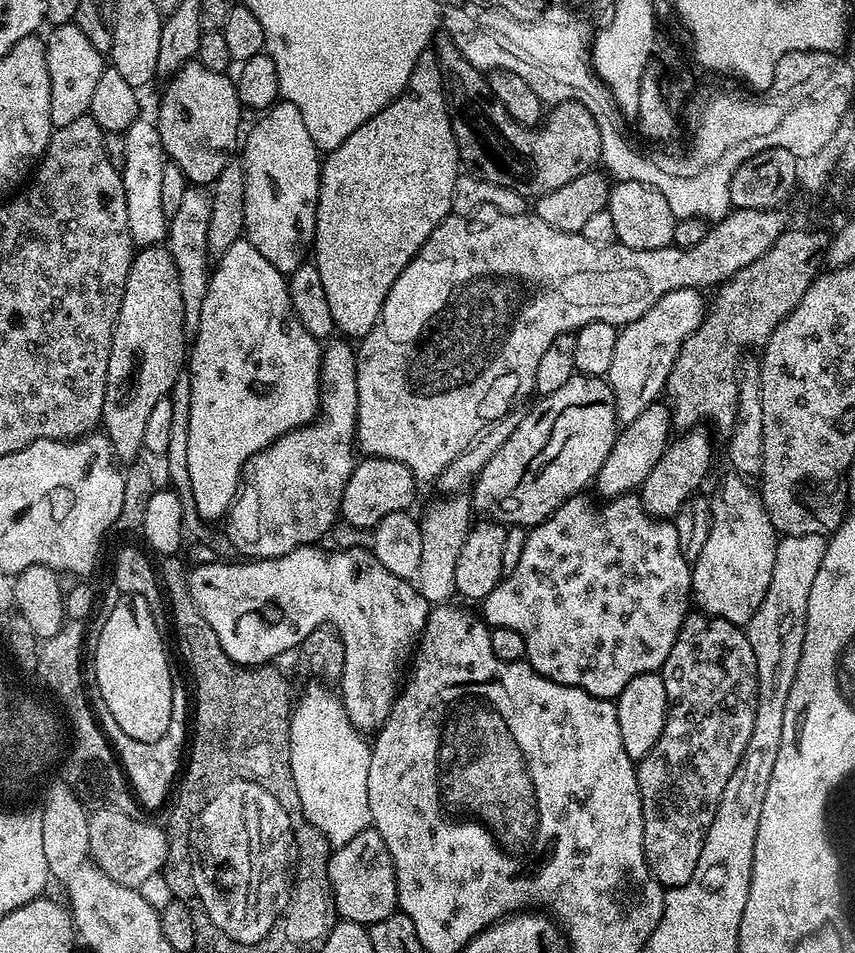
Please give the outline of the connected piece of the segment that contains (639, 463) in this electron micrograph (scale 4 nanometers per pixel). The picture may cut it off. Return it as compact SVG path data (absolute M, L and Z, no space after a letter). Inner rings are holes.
M664 402L652 404L642 410L642 414L634 418L634 422L621 427L614 446L610 454L606 454L606 462L602 462L602 470L598 470L594 481L594 488L601 492L601 497L611 498L635 493L643 485L646 474L654 470L654 462L662 458L673 432L672 413Z

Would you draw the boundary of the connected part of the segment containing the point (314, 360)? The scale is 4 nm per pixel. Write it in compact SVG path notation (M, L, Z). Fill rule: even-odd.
M241 238L226 250L215 261L208 277L208 289L206 298L202 298L202 310L199 318L194 322L196 337L191 337L190 351L186 356L186 373L190 380L190 418L189 418L189 442L187 443L187 465L190 474L190 486L192 487L194 506L201 521L216 520L227 517L228 509L240 486L240 471L249 457L261 452L266 446L273 444L282 434L286 434L295 428L301 428L304 424L316 419L316 413L320 410L320 354L322 351L321 341L316 340L298 322L298 318L292 309L288 294L288 282L285 273L274 270L266 258L252 245L251 239Z

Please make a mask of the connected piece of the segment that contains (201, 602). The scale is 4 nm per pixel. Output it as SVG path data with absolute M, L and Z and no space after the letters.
M305 546L303 548L294 548L286 554L274 556L269 560L252 558L247 562L240 562L244 564L218 563L197 563L193 567L193 572L191 569L187 573L188 593L194 598L198 610L202 610L202 618L206 618L206 622L210 622L210 630L214 630L214 634L218 634L218 642L222 642L222 650L226 650L229 658L236 664L264 666L275 661L272 660L275 656L280 656L283 652L290 651L291 648L299 649L314 629L321 626L331 626L336 629L337 634L342 638L342 646L344 647L344 665L338 677L338 683L340 683L338 695L344 705L346 714L350 718L352 725L362 734L372 734L379 730L386 722L386 718L392 709L392 703L396 701L398 689L401 687L402 675L400 676L400 671L403 668L405 671L406 665L409 663L410 657L413 655L423 633L424 624L428 621L429 602L426 598L422 598L422 594L416 589L415 583L398 578L398 574L390 574L390 570L386 570L386 566L382 566L382 562L378 562L376 555L367 547L348 548L345 552L323 552L320 546Z

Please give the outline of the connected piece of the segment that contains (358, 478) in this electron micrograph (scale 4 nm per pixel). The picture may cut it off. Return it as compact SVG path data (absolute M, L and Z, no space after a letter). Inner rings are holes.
M370 456L361 459L353 468L350 478L344 487L344 497L340 503L340 516L348 524L356 528L371 530L386 514L409 511L416 500L416 475L402 462L394 462L390 458Z

